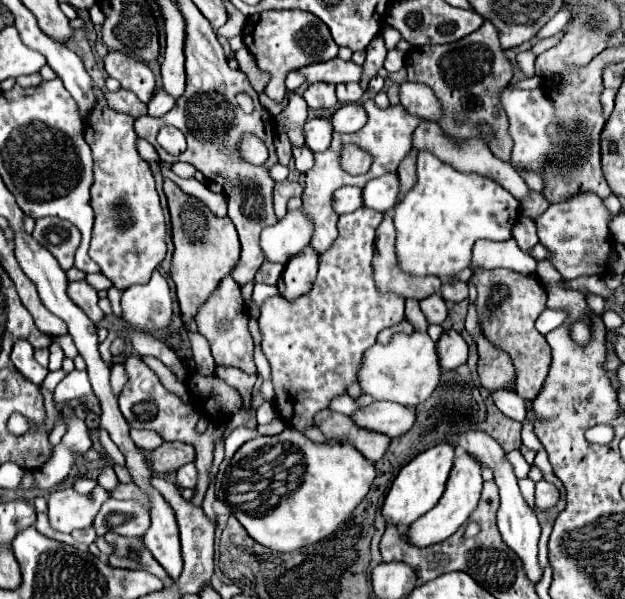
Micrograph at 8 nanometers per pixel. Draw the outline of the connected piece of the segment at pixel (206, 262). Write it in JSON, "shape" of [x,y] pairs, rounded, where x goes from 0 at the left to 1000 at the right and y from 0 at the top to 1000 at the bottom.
{"shape":[[[264,301],[264,327],[274,354],[274,374],[277,374],[277,437],[274,437],[274,464],[283,481],[283,501],[290,511],[290,531],[296,544],[309,534],[315,524],[315,514],[331,501],[331,494],[341,491],[347,474],[357,461],[370,457],[373,437],[379,437],[379,427],[386,421],[379,384],[366,364],[344,364],[334,347],[325,347],[325,337],[318,337],[309,327],[293,324],[283,307],[274,301]]]}

